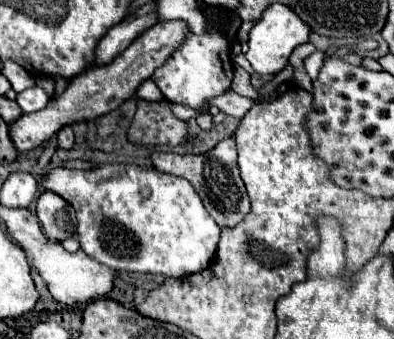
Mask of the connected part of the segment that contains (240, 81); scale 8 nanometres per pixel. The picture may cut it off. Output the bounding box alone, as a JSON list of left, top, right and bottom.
[232,65,260,100]

